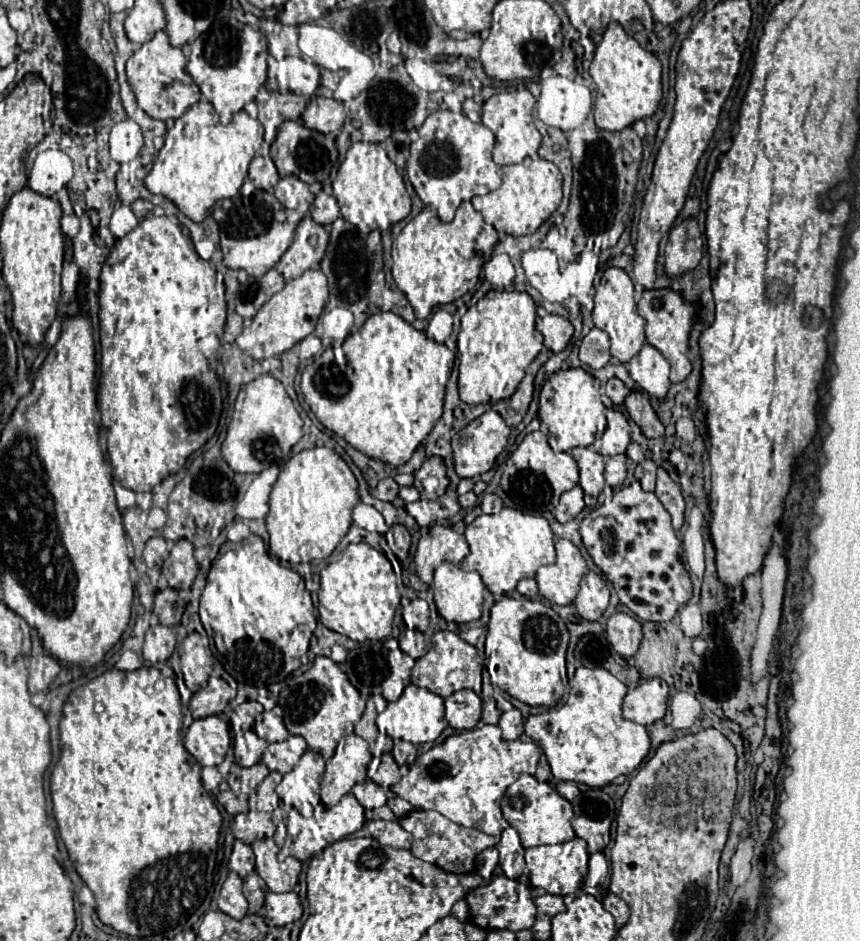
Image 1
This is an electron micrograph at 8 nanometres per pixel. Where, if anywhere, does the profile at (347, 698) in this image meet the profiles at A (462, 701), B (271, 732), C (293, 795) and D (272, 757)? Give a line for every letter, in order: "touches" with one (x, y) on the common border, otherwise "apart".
A: apart
B: touches (285, 725)
C: touches (317, 753)
D: touches (303, 739)

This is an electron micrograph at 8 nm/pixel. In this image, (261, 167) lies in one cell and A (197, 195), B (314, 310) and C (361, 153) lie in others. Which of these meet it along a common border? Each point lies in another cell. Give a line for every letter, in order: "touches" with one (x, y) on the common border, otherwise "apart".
A: touches (252, 159)
B: apart
C: apart

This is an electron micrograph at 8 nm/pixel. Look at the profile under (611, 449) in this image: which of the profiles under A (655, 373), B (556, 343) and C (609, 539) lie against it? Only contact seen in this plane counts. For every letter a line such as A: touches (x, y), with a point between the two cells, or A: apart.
A: apart
B: apart
C: apart

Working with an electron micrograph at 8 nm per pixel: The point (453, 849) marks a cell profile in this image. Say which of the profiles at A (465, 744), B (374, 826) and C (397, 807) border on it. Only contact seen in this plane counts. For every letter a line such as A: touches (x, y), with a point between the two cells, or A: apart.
A: touches (457, 823)
B: touches (407, 831)
C: touches (407, 815)

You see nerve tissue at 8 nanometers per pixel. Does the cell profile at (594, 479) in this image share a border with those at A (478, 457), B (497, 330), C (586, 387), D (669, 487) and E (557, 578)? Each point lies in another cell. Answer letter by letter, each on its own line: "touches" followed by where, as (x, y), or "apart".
A: apart
B: apart
C: touches (580, 446)
D: apart
E: apart

